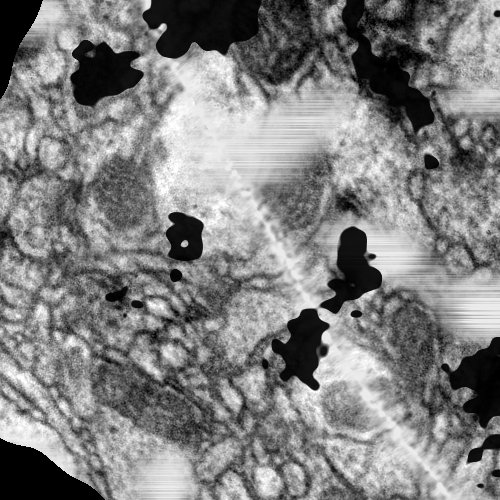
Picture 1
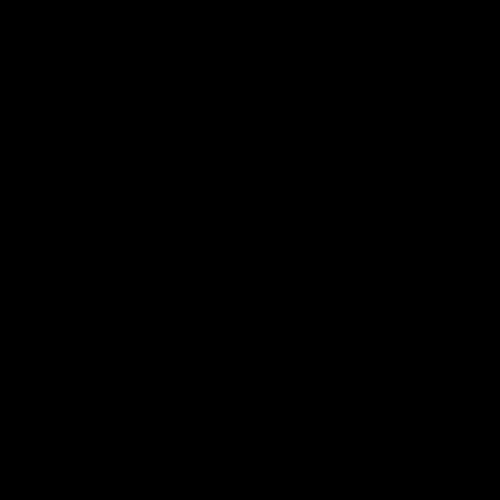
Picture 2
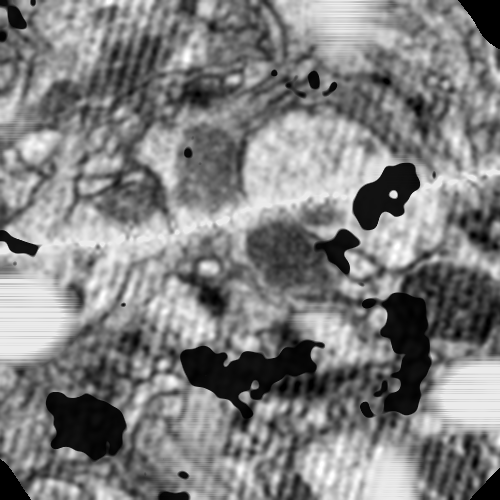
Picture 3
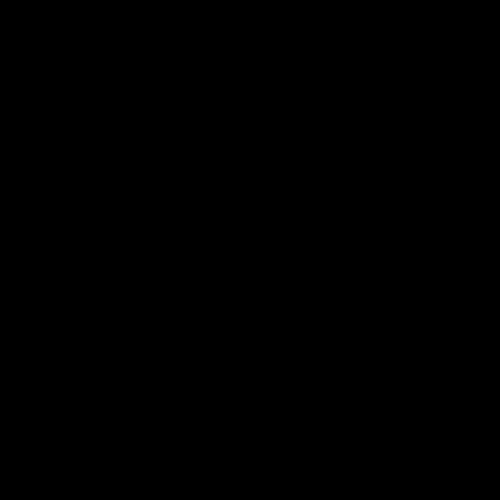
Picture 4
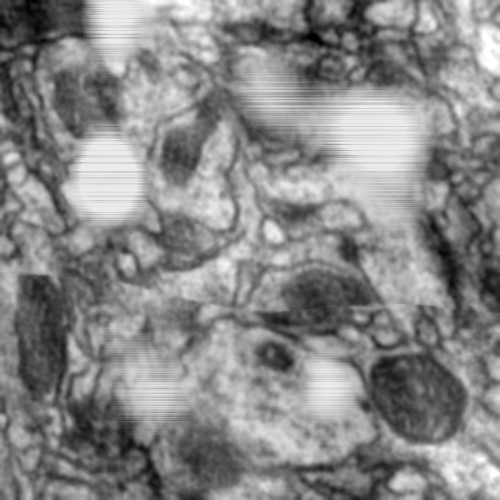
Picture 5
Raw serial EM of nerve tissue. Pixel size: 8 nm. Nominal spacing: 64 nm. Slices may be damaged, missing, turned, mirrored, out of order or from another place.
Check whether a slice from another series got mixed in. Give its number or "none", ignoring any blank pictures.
none

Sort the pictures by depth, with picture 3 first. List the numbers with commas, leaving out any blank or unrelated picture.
3, 5, 1

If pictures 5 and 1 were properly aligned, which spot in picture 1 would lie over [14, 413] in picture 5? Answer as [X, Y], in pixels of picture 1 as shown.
[64, 385]

